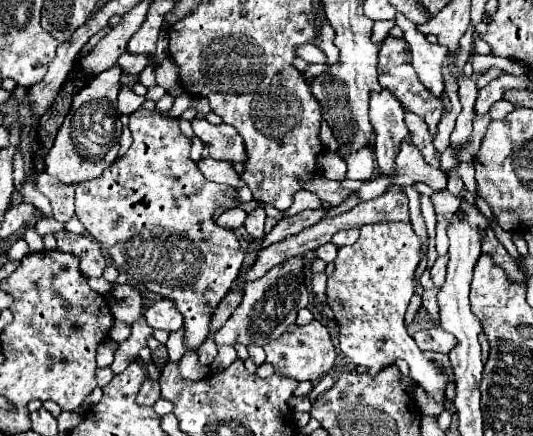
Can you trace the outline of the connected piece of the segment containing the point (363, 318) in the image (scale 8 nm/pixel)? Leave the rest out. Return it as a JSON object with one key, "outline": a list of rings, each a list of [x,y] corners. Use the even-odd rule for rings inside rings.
{"outline":[[[377,223],[363,225],[361,235],[353,245],[339,249],[335,273],[327,279],[327,303],[339,325],[339,345],[345,357],[367,369],[365,375],[375,377],[397,359],[409,363],[409,377],[425,389],[435,401],[445,401],[445,389],[455,379],[453,365],[447,353],[423,351],[413,337],[407,335],[403,317],[413,297],[413,273],[421,261],[421,239],[409,223]]]}

